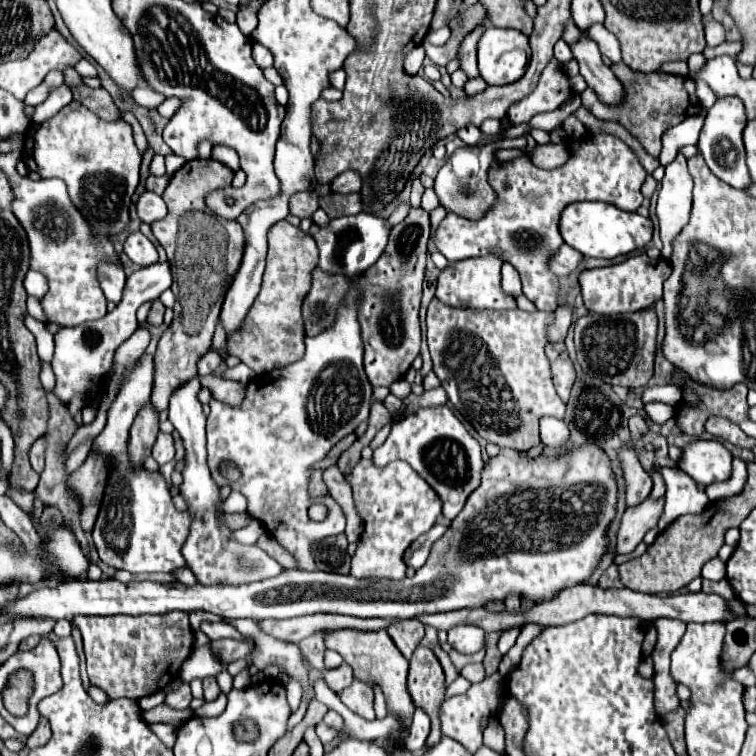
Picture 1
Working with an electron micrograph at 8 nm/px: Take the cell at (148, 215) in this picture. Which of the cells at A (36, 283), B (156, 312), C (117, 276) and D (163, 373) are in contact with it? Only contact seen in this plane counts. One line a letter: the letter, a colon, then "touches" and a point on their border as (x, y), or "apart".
A: apart
B: apart
C: apart
D: touches (166, 211)

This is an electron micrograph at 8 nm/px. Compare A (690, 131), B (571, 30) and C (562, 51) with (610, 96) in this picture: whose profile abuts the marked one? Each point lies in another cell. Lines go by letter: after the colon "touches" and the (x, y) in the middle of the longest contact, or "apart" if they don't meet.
A: apart
B: touches (577, 39)
C: touches (571, 50)

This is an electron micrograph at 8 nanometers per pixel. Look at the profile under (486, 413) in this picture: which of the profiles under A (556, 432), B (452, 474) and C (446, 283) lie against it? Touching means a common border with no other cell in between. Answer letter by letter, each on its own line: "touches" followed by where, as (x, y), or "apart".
A: touches (541, 418)
B: touches (454, 410)
C: touches (472, 308)

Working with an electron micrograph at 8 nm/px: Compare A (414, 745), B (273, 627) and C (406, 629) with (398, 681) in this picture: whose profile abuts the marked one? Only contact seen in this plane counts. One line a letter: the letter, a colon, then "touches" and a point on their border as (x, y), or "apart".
A: touches (409, 725)
B: touches (353, 628)
C: touches (395, 645)

